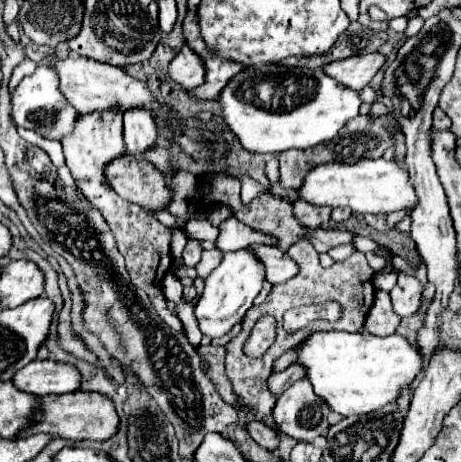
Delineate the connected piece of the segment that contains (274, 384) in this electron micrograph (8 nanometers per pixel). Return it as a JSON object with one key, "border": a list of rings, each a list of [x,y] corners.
{"border":[[[292,364],[288,370],[270,376],[270,378],[268,378],[268,388],[270,388],[270,392],[272,392],[274,396],[280,396],[286,388],[290,388],[296,380],[300,380],[302,374],[304,374],[302,368],[296,366],[296,364]]]}

